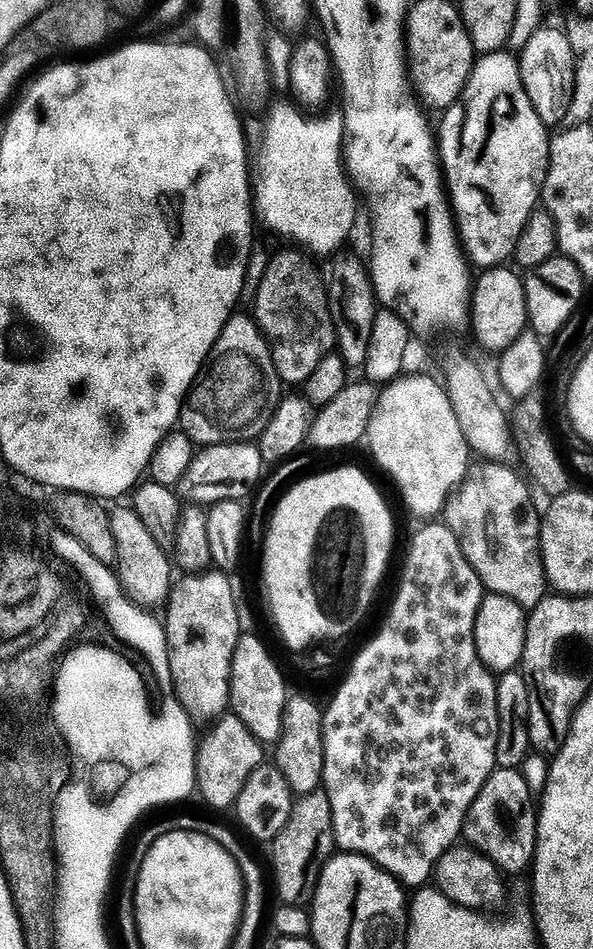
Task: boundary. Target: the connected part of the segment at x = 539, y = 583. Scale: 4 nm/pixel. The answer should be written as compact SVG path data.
M480 462L477 468L476 465L469 467L465 479L461 481L459 487L447 499L447 504L445 504L442 513L442 520L443 523L447 524L448 529L459 538L460 545L470 562L470 566L474 566L474 570L480 575L480 581L484 584L487 591L497 596L505 596L511 600L517 600L525 610L532 610L536 605L542 603L550 587L540 551L541 513L536 511L532 502L526 502L526 491L524 491L524 502L520 502L520 483L524 480L525 477L521 473L516 473L512 466L509 466L507 463Z

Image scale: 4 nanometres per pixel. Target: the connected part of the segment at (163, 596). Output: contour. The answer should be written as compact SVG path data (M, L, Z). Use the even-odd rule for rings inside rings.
M131 507L120 508L111 513L114 542L117 546L115 567L118 579L124 587L124 594L133 604L144 610L156 610L156 607L167 605L172 595L172 564L169 553L160 547L152 537L152 532L142 522L142 518Z

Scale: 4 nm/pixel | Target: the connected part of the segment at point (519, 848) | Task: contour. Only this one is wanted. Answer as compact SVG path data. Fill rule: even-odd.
M498 768L479 792L469 812L471 843L495 862L501 873L518 874L533 865L536 856L539 811L529 782L512 769Z

